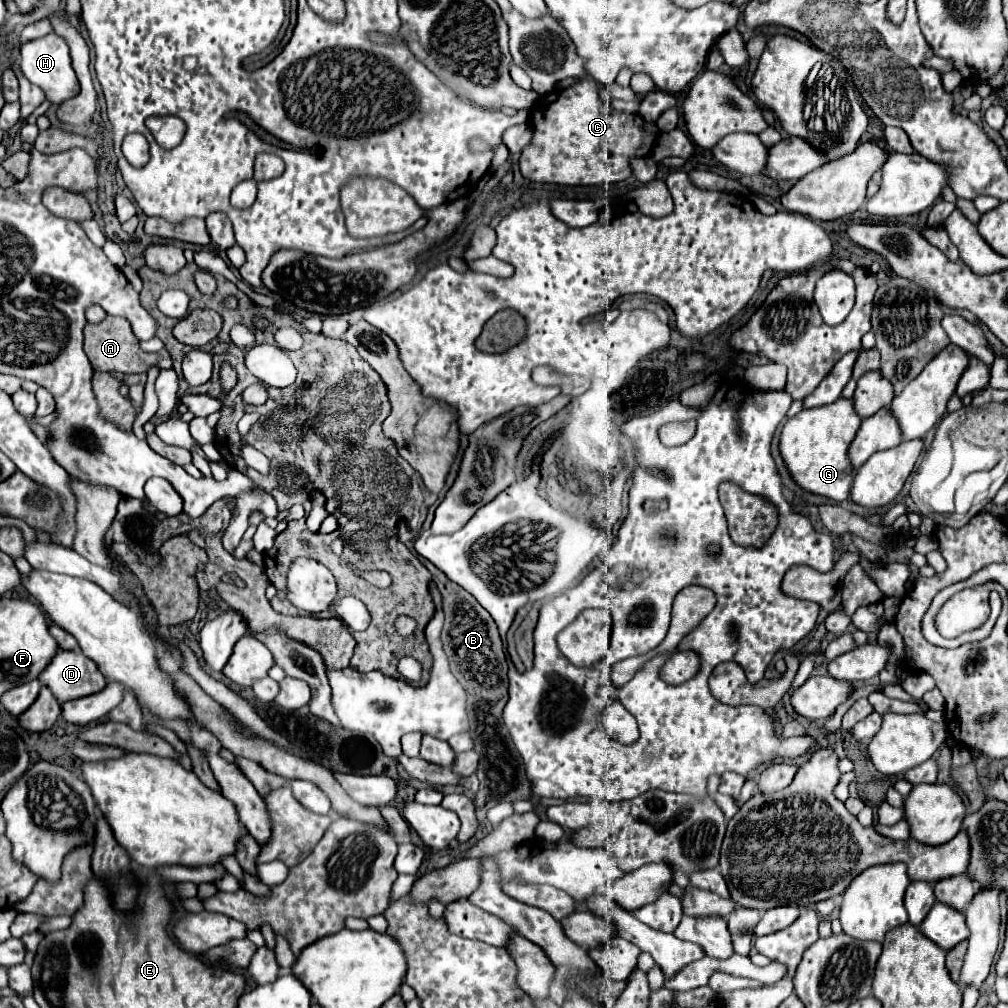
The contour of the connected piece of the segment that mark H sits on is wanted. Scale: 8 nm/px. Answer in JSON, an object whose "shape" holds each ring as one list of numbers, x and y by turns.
{"shape":[[55,32,43,36,43,38,37,38,37,40,29,40,25,44,21,44,21,72,25,74,25,78,39,86,47,100,51,104,63,104,65,100,77,96,79,92,79,80,73,72,73,66,71,66,71,56,69,56,69,46,65,44,65,40,61,36,57,36]]}

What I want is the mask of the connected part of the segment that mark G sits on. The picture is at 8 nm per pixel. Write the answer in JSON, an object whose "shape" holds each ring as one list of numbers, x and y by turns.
{"shape":[[839,398,817,408,803,408,799,414,789,418,779,436,779,452,795,484,833,502,847,500,849,484,855,476,855,468,847,458,847,450,859,426,861,418,857,418,857,414,853,412,853,400,847,398]]}

